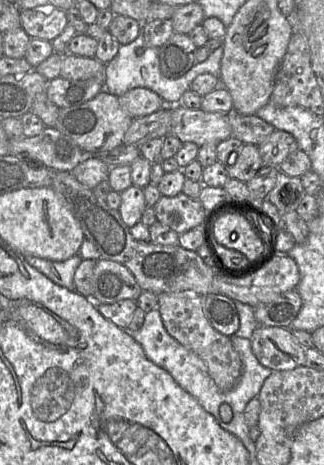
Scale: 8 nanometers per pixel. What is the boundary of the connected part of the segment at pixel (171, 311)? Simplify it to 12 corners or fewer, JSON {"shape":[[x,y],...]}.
{"shape":[[193,291],[160,293],[167,332],[232,389],[243,364]]}

